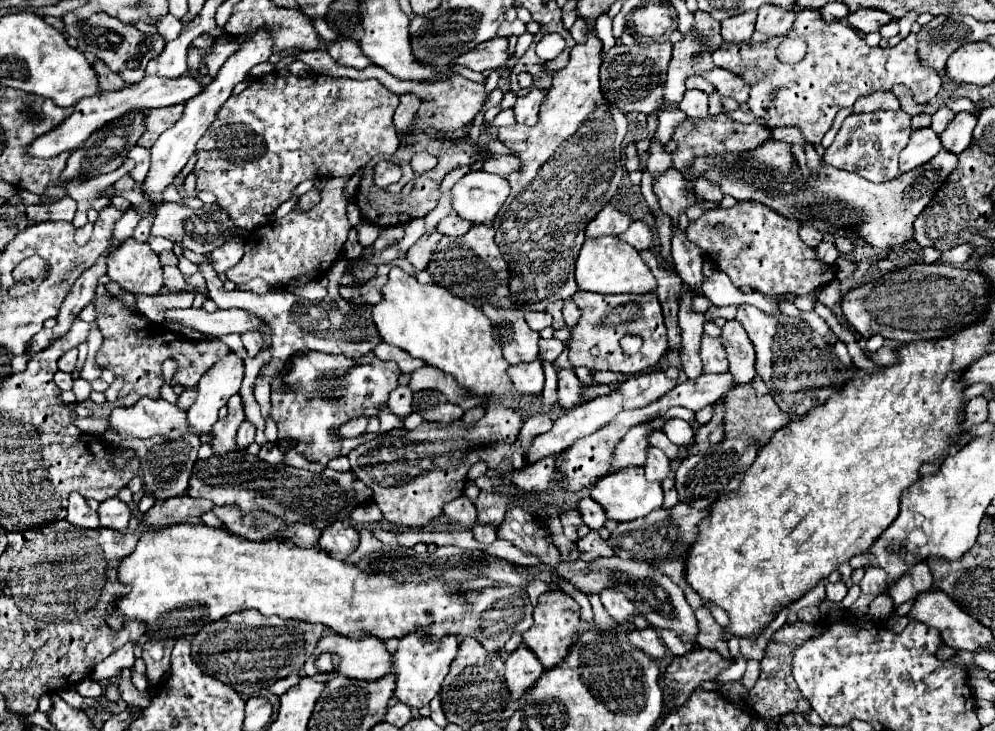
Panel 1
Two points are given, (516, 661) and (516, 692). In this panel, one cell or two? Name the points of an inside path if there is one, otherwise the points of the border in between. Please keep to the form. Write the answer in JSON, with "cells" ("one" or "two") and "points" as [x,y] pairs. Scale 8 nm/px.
{"cells":"one","points":[[520,677]]}

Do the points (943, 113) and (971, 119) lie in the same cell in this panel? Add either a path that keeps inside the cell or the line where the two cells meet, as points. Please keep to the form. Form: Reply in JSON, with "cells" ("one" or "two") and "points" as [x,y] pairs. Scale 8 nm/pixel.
{"cells":"two","points":[[939,135],[941,135],[947,129],[947,126],[951,123],[951,120],[953,120],[953,118],[955,117],[955,113]]}

